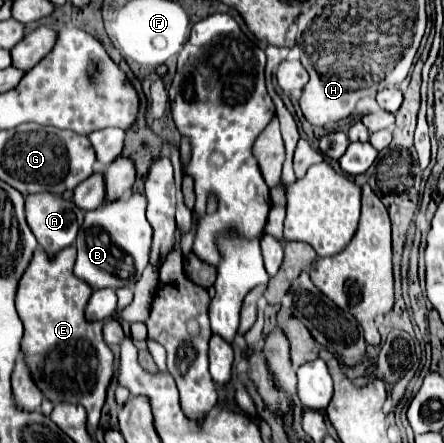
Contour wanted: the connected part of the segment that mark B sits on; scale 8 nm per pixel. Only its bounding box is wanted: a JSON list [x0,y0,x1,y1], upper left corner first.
[75,194,153,288]

